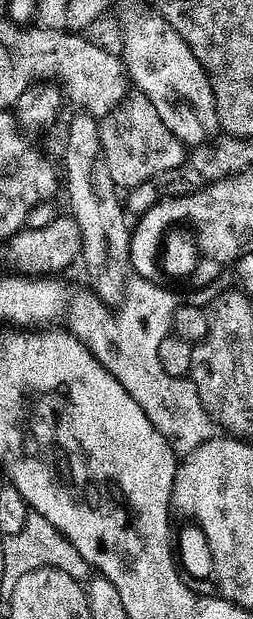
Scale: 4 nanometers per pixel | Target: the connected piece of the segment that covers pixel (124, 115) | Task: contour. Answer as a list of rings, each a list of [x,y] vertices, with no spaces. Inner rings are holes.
[[[142,96],[128,97],[114,114],[102,119],[99,139],[109,172],[113,172],[113,180],[123,192],[154,183],[162,174],[174,175],[189,157],[188,147],[173,132],[169,132],[169,128],[165,128],[161,116],[157,116],[157,108],[153,108],[150,100]]]

